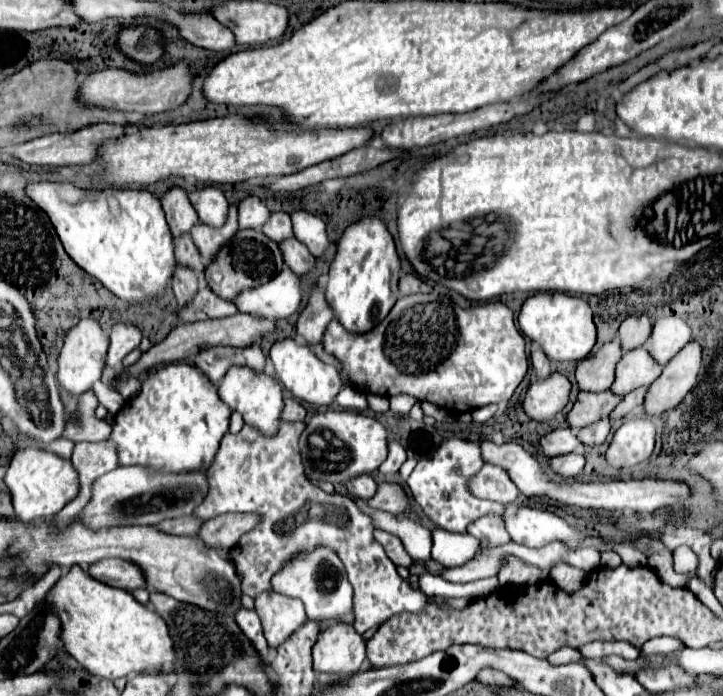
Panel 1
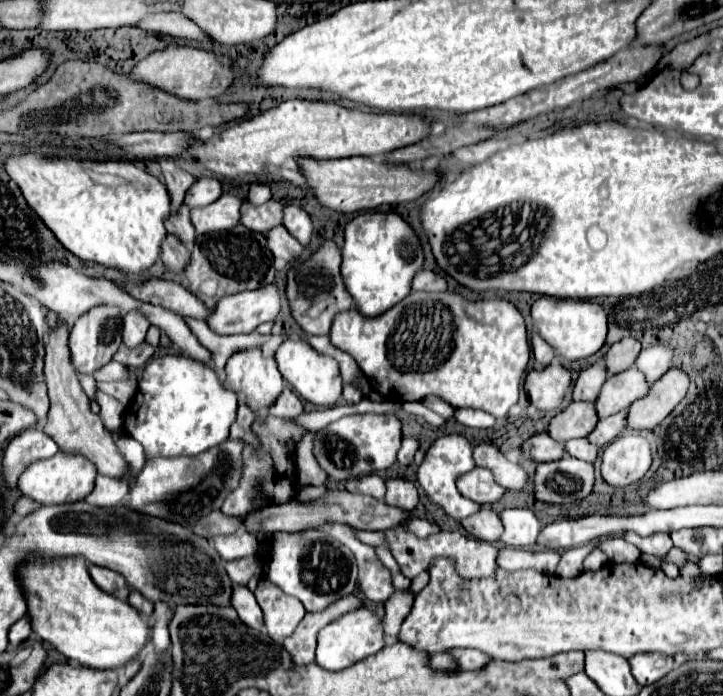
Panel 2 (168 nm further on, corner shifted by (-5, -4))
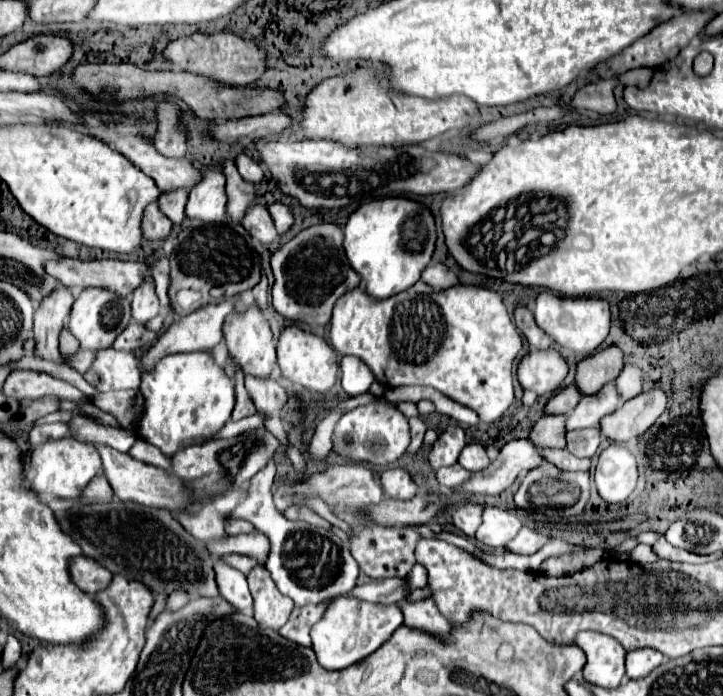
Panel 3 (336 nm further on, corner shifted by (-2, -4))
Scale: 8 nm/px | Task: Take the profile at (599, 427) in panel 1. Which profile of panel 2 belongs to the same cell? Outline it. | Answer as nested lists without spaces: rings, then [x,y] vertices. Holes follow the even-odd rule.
[[[573,439],[573,441],[567,441],[567,443],[565,443],[565,451],[567,451],[571,457],[577,457],[577,459],[581,459],[581,461],[593,463],[599,449],[593,447],[587,439]]]

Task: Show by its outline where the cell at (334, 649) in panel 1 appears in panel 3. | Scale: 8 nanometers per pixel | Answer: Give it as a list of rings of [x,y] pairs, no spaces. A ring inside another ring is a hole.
[[[338,597],[334,599],[334,603],[330,603],[324,617],[312,627],[312,649],[324,669],[340,671],[374,653],[382,643],[392,637],[402,621],[404,619],[398,605],[380,605]]]

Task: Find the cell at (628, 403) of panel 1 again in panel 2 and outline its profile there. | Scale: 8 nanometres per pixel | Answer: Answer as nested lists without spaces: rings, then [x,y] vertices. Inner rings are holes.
[[[623,411],[623,413],[615,413],[615,415],[611,415],[611,417],[601,419],[601,421],[595,425],[595,429],[587,435],[587,441],[593,443],[593,445],[597,445],[597,447],[609,445],[609,443],[625,429],[625,415],[627,415],[627,413]]]

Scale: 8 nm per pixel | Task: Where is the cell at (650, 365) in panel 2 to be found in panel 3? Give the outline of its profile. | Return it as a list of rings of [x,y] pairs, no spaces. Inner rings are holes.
[[[626,365],[626,367],[622,369],[622,373],[618,375],[616,383],[618,383],[618,391],[620,391],[620,395],[622,395],[624,401],[636,397],[636,395],[644,389],[642,369],[636,367],[636,365]]]

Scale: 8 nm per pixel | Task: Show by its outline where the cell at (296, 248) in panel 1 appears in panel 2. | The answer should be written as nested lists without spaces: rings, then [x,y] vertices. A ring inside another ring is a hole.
[[[275,225],[273,229],[269,229],[265,237],[271,253],[275,257],[285,259],[287,263],[293,263],[303,251],[303,245],[297,243],[297,239],[293,239],[293,235],[289,235],[289,231],[283,225]]]

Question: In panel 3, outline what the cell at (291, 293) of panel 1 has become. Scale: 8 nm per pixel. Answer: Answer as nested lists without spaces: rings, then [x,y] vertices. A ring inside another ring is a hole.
[[[228,299],[228,301],[222,301],[222,303],[210,303],[206,307],[200,307],[196,309],[194,313],[186,315],[186,317],[180,317],[176,319],[170,329],[156,341],[156,345],[152,345],[144,357],[142,357],[142,365],[146,369],[154,367],[154,363],[166,355],[172,355],[172,353],[188,353],[188,351],[204,351],[204,349],[212,349],[214,345],[218,345],[222,339],[224,339],[224,333],[222,333],[222,327],[224,327],[224,321],[228,315],[236,313],[236,299]]]

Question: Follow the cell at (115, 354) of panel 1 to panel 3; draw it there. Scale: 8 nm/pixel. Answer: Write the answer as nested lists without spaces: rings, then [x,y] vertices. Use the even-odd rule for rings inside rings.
[[[148,279],[146,283],[142,283],[134,291],[132,321],[146,325],[146,321],[150,321],[152,317],[156,317],[158,311],[160,311],[160,307],[158,307],[158,297],[154,293],[154,283],[150,283],[150,279]]]

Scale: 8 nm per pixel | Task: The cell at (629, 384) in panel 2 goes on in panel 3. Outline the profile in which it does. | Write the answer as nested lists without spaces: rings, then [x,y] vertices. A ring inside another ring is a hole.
[[[606,383],[598,393],[584,395],[574,409],[574,413],[568,417],[566,429],[584,429],[584,427],[596,427],[604,415],[610,415],[616,411],[616,407],[622,405],[622,397],[618,395],[616,383]]]

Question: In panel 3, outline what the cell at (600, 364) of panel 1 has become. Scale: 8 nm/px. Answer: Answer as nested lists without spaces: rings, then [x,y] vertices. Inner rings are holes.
[[[572,383],[572,385],[564,387],[560,393],[556,393],[556,395],[548,401],[548,405],[546,405],[546,413],[550,413],[550,415],[570,413],[570,411],[578,405],[580,399],[582,399],[582,393],[580,393],[578,385]]]

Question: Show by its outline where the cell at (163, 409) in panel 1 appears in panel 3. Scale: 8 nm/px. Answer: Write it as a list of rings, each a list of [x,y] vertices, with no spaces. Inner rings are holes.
[[[206,351],[202,353],[176,353],[162,357],[152,371],[142,371],[142,385],[140,391],[144,395],[144,409],[142,417],[136,423],[136,433],[150,445],[158,447],[166,457],[172,457],[184,447],[200,445],[210,441],[230,419],[234,409],[234,385],[226,377],[224,369],[214,363],[212,355]]]

